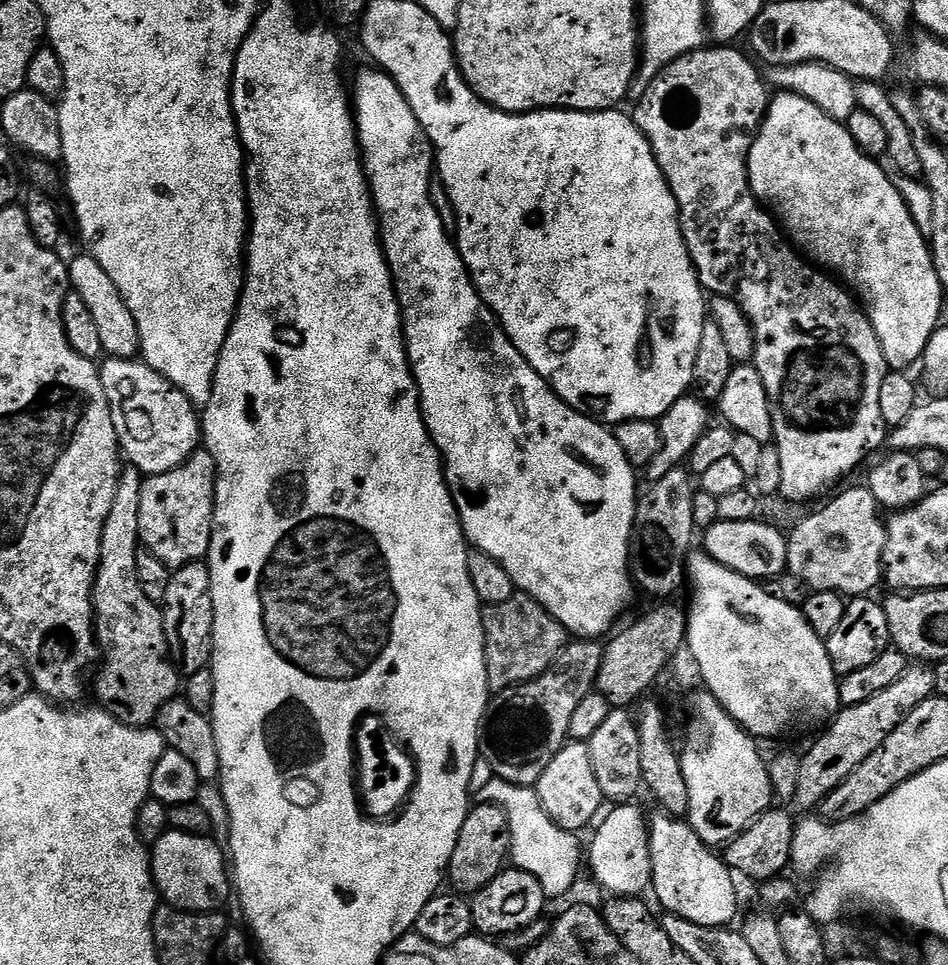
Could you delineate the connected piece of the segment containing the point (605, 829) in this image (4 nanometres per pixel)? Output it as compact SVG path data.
M620 802L609 814L608 820L599 821L600 829L592 836L592 849L587 849L586 860L592 863L592 872L596 880L612 892L616 898L636 898L643 888L652 883L652 859L650 858L650 838L648 837L648 820L646 812L632 802Z

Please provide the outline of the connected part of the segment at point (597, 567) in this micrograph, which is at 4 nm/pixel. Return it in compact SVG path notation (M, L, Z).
M367 67L357 74L356 88L354 84L356 135L360 141L364 173L368 175L368 188L372 191L372 203L376 206L380 243L384 245L384 254L388 257L388 268L392 272L392 282L396 286L396 300L400 304L400 317L404 319L404 345L408 351L408 365L412 368L420 391L420 411L424 413L428 433L432 435L432 440L436 443L436 448L444 461L444 478L448 482L448 487L452 489L452 501L456 503L460 524L464 527L464 539L475 551L490 554L490 558L499 562L502 570L510 574L517 589L525 596L533 596L554 619L562 622L562 626L573 637L607 637L617 627L616 619L632 604L634 581L630 571L630 549L638 503L637 469L633 468L626 454L622 454L622 446L618 446L618 438L611 427L601 424L599 420L583 416L581 412L571 408L510 343L508 335L500 327L500 321L478 294L472 275L468 273L468 268L460 257L459 248L456 247L450 233L443 228L442 218L431 201L434 149L427 134L422 130L414 110L410 110L410 102L406 102L402 90L398 90L396 83L379 68Z

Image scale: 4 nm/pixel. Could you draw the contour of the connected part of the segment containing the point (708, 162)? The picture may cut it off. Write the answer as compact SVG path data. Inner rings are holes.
M705 46L697 52L691 52L678 58L670 66L666 66L666 70L662 70L662 74L658 74L658 78L654 78L652 85L644 91L644 97L635 105L634 119L642 130L642 134L650 142L658 166L664 177L668 179L670 190L678 202L680 229L684 235L692 265L696 267L696 274L700 277L701 285L709 293L737 300L742 306L746 318L752 323L752 328L756 331L754 367L758 370L758 374L762 374L762 382L766 385L766 394L770 398L774 434L776 435L774 447L778 450L778 458L782 458L782 486L779 495L800 504L803 500L812 500L815 496L822 495L831 484L836 484L843 476L850 475L863 462L864 456L878 451L883 444L886 444L890 436L890 429L882 418L882 406L879 401L882 398L882 382L888 376L890 369L882 354L878 334L874 334L874 326L868 321L868 313L858 303L857 297L847 287L837 283L831 275L825 274L819 267L809 263L790 243L789 237L782 231L781 225L774 219L771 211L763 207L755 194L752 193L752 187L748 181L748 155L752 149L752 141L760 133L760 125L764 123L764 117L768 115L769 85L766 80L766 85L764 85L759 70L736 49L736 46L712 47L716 48Z

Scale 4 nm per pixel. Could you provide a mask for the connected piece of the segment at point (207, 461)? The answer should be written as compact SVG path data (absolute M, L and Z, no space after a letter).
M197 450L174 470L144 480L142 502L138 506L141 545L173 570L203 561L212 537L215 505L216 463L207 450Z

